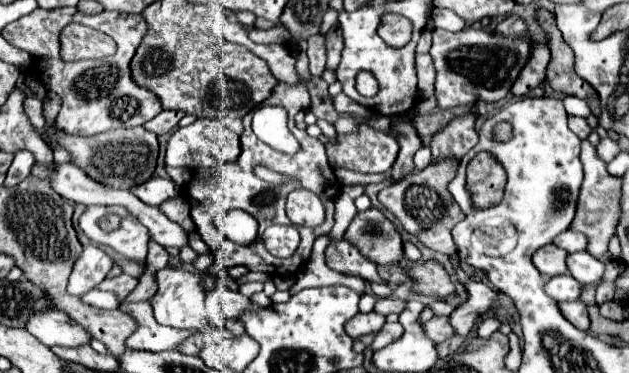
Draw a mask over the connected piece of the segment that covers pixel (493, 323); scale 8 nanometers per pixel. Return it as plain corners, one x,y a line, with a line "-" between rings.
485,316
485,318
481,320
479,328
477,328
477,334
483,336
483,338
487,338
487,336
491,336
495,330
499,330
499,326
501,326
499,318
495,318
495,316

